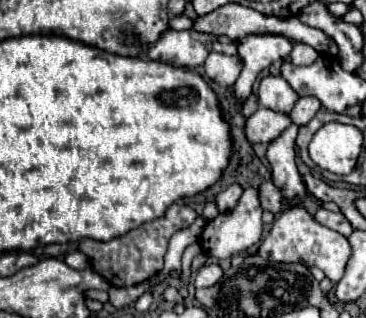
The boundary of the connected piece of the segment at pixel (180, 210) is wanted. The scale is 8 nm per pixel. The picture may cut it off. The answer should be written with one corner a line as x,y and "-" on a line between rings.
173,203
165,215
161,219
155,219
155,221
149,221
149,223
143,223
141,227
121,235
121,237
115,237
111,241
95,241
95,239
83,239
79,243
79,251
87,255
89,259
89,265
99,273
103,275
109,285
113,287
131,287
131,285
137,285
141,281
145,281
147,277
159,273
163,269
163,257
165,257
165,251
167,251
167,241
169,237
179,231
179,229
185,229
189,227
193,221
195,221
197,213
183,205
183,203

